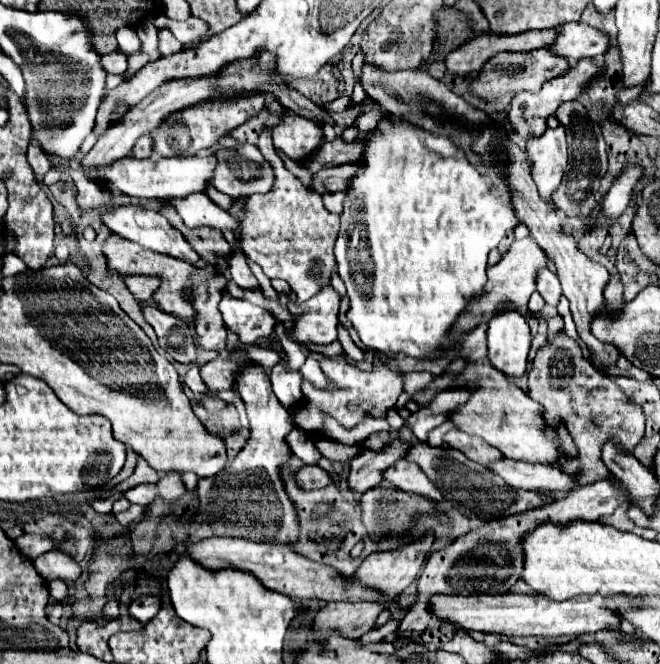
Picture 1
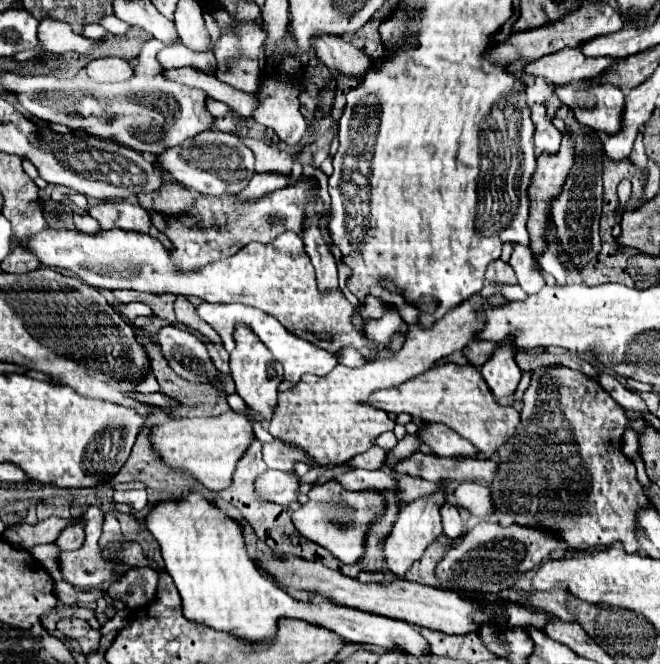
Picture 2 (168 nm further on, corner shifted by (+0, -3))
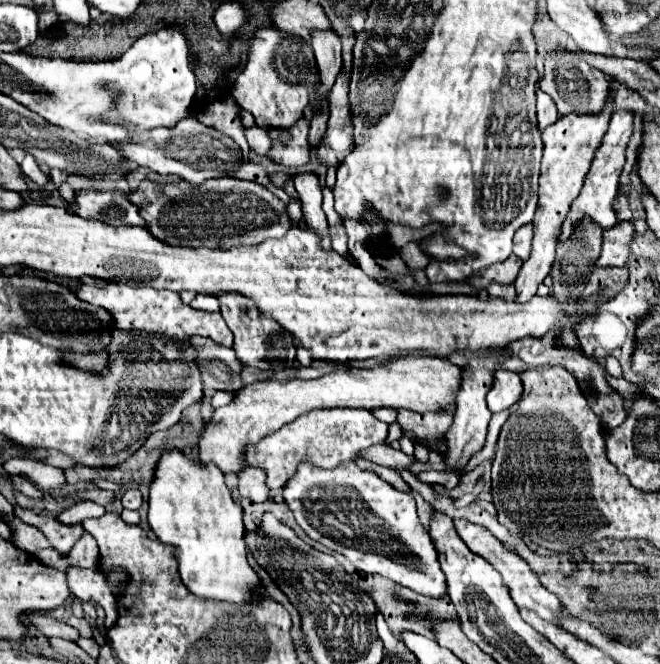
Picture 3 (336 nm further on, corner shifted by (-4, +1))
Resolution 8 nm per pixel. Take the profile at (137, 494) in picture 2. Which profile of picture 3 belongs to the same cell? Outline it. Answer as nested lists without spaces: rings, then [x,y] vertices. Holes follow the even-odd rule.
[[[126,489],[122,495],[120,495],[120,501],[122,501],[122,507],[124,509],[134,509],[134,511],[138,511],[140,509],[140,505],[144,503],[144,497],[142,497],[142,493],[140,493],[140,489]]]

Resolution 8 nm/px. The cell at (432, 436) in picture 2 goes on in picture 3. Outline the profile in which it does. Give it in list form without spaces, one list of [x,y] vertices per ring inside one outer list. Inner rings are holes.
[[[398,409],[398,423],[404,431],[424,437],[428,441],[436,441],[438,435],[444,435],[452,423],[452,411],[438,409],[438,413],[414,413],[408,409]]]

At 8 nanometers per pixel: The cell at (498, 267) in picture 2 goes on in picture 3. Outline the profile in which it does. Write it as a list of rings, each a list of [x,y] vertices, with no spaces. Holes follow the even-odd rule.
[[[492,283],[486,291],[488,297],[514,297],[514,285],[500,285],[500,283]]]

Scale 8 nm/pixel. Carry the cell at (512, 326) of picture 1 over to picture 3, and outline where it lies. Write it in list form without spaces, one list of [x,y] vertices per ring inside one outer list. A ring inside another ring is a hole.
[[[504,369],[496,371],[494,385],[488,391],[488,409],[492,413],[510,409],[514,403],[520,401],[522,391],[524,391],[524,387],[522,387],[522,379],[518,373],[504,371]]]

